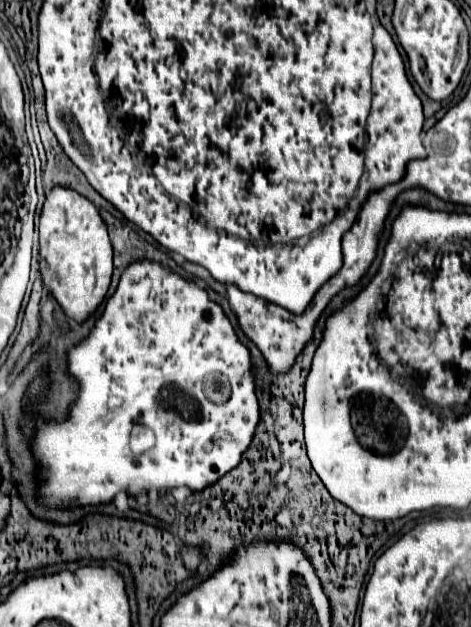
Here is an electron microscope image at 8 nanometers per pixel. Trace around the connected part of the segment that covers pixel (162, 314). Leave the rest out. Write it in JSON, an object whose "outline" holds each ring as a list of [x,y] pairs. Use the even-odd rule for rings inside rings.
{"outline":[[[148,260],[128,268],[118,292],[108,300],[104,314],[98,318],[96,328],[80,346],[70,350],[70,374],[80,384],[78,400],[70,408],[70,416],[62,424],[38,418],[38,432],[32,442],[34,456],[42,466],[40,496],[48,506],[110,502],[122,490],[132,496],[142,488],[146,492],[178,486],[202,490],[206,484],[214,484],[218,476],[230,472],[230,468],[236,468],[260,420],[250,352],[238,340],[222,308],[194,282],[186,282],[178,274]],[[210,372],[226,374],[230,382],[228,402],[214,404],[204,396],[202,380]],[[136,424],[152,428],[156,436],[154,448],[140,456],[130,450],[130,432]]]}

